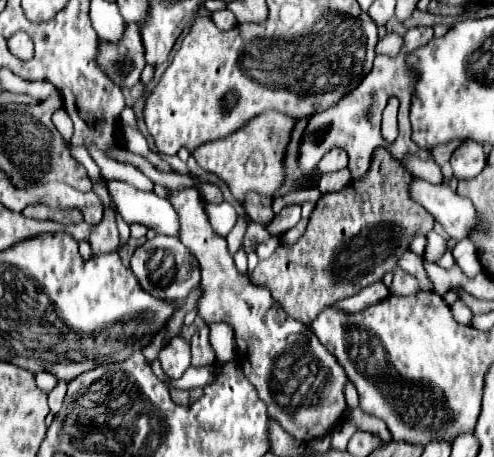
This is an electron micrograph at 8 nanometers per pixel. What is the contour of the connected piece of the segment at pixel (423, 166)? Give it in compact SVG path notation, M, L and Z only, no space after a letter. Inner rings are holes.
M409 156L407 158L405 169L413 176L423 180L428 180L432 184L440 184L442 182L442 172L440 166L434 160L422 160L416 156ZM415 161L416 164L415 164Z

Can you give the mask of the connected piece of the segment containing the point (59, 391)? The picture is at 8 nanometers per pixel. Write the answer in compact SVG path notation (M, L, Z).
M58 382L56 388L48 394L48 406L50 406L50 412L52 412L52 414L56 414L56 412L62 408L64 394L66 394L66 384L64 384L64 382Z

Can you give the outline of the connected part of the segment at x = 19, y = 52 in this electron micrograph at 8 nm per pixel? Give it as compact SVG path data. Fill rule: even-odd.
M16 32L10 40L8 40L8 50L22 60L30 60L32 52L34 52L34 44L32 40L24 34L24 32Z

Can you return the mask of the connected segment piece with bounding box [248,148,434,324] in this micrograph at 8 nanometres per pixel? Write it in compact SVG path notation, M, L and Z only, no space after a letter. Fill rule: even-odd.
M380 148L374 154L370 170L346 188L320 196L304 236L292 246L278 246L268 260L258 262L258 266L248 272L248 280L250 284L262 284L262 288L268 288L286 314L304 324L312 322L322 308L380 282L390 270L394 272L392 294L410 296L420 290L418 280L402 272L396 262L408 250L412 236L426 236L432 226L434 218L426 208L422 208L422 204L412 200L402 202L398 164Z

